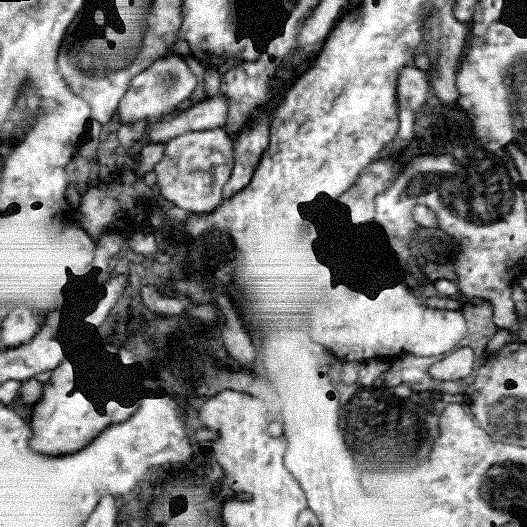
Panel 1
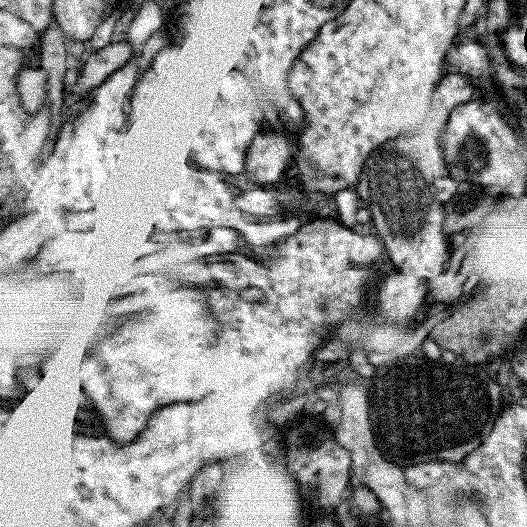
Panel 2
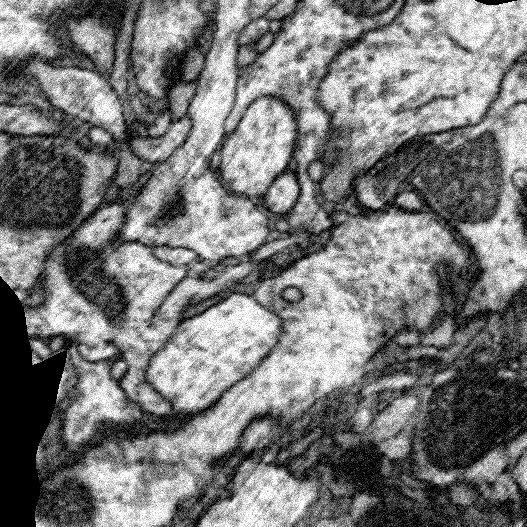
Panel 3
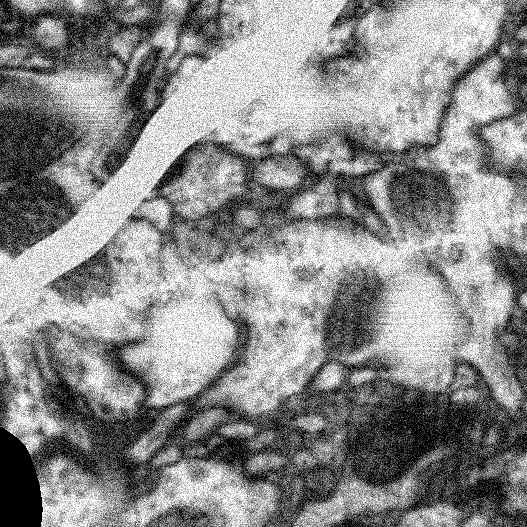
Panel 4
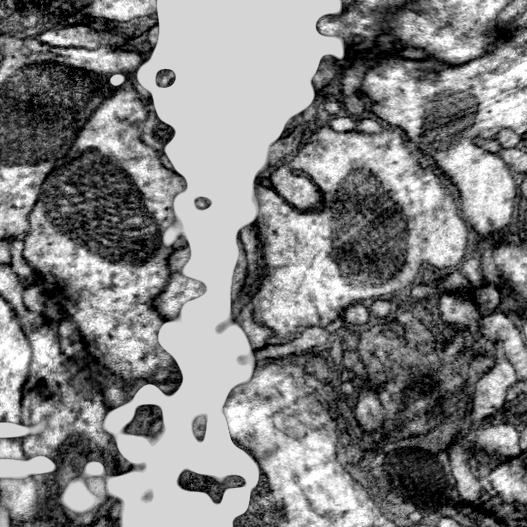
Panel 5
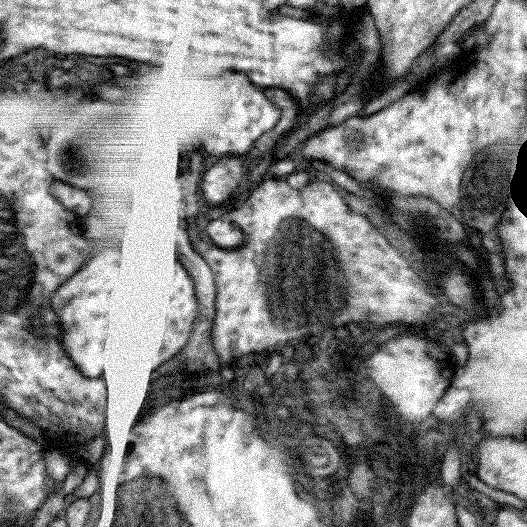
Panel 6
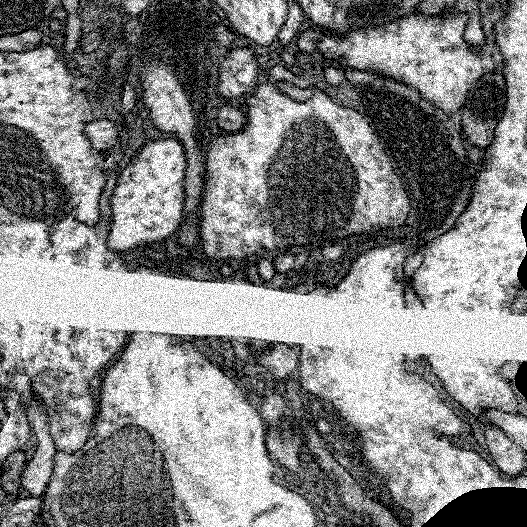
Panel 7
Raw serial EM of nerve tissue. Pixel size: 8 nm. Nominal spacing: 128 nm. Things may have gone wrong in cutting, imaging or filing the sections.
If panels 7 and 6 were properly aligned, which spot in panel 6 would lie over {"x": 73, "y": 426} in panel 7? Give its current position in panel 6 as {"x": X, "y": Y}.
{"x": 88, "y": 478}

